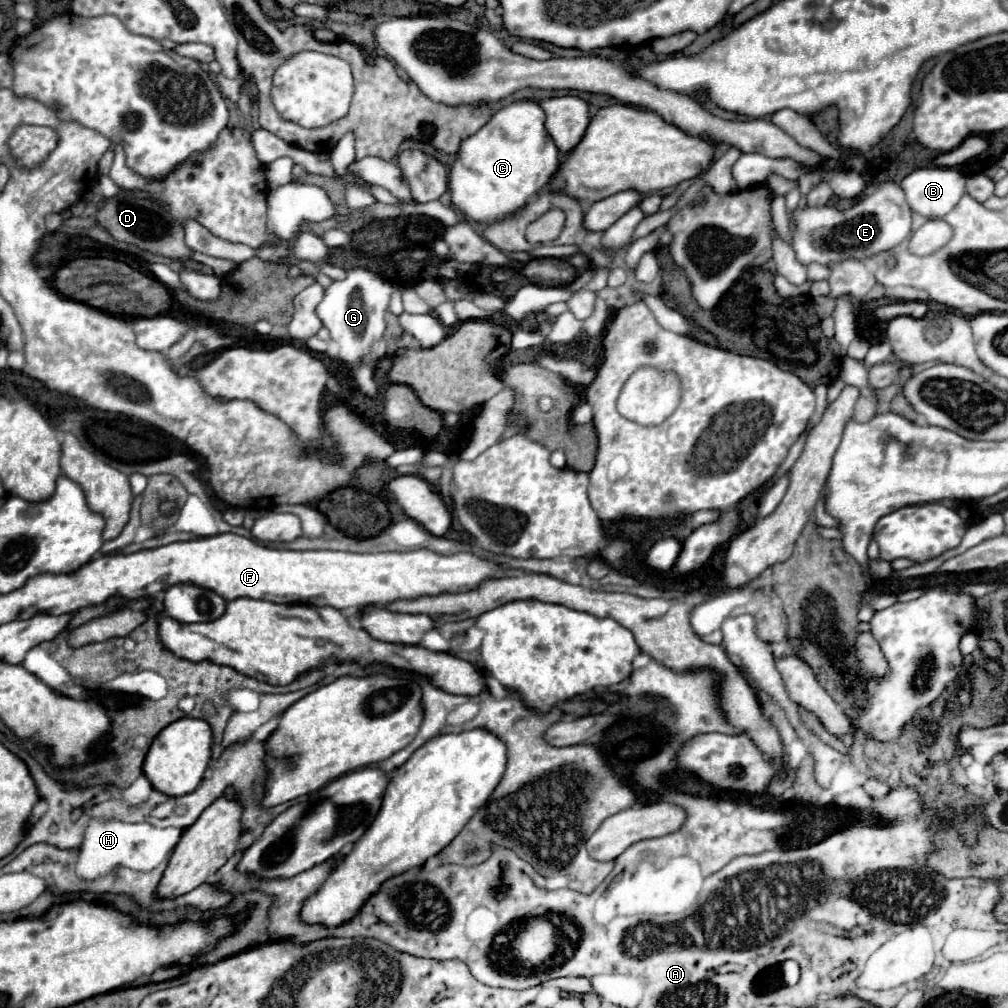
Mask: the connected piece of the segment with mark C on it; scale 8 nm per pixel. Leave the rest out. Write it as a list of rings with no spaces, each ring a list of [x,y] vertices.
[[[517,100],[497,110],[491,116],[489,124],[485,124],[485,128],[463,140],[459,148],[459,156],[449,172],[451,200],[459,206],[459,210],[465,216],[477,220],[479,224],[487,224],[503,214],[511,214],[519,210],[533,194],[541,192],[547,186],[549,178],[555,174],[557,166],[559,166],[559,150],[553,138],[545,130],[543,108],[535,100]]]

